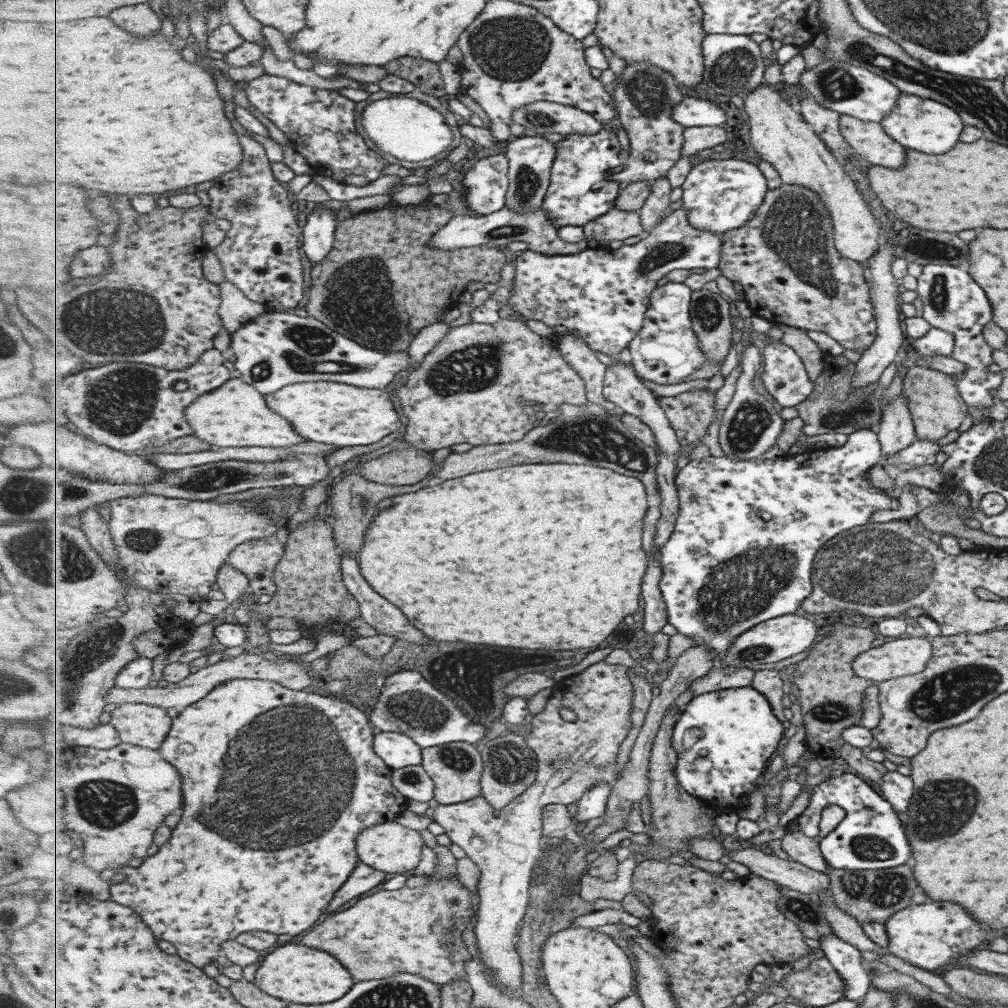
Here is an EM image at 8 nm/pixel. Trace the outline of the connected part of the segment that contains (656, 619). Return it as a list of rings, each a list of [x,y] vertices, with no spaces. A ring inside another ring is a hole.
[[[653,562],[649,564],[649,572],[645,576],[645,592],[643,592],[644,606],[644,629],[649,634],[661,632],[661,628],[665,624],[669,624],[668,612],[665,600],[663,600],[660,582],[664,575],[664,568],[661,562]]]

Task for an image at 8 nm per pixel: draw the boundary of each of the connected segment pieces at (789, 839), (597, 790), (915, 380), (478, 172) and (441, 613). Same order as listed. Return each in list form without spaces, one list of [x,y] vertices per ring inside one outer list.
[[[787,829],[780,844],[793,861],[799,861],[813,871],[826,875],[829,868],[820,855],[817,845],[817,839],[807,836],[805,831],[791,829]]]
[[[601,783],[588,790],[581,801],[573,808],[574,819],[580,826],[588,820],[603,817],[607,811],[607,804],[612,796],[613,786],[609,783]]]
[[[909,367],[902,378],[903,389],[901,397],[905,399],[905,407],[909,411],[916,440],[932,442],[943,438],[947,432],[957,429],[963,422],[967,405],[958,397],[956,380],[950,375],[938,370],[924,367]]]
[[[506,154],[479,159],[464,173],[468,208],[479,215],[500,211],[508,204],[510,160]]]
[[[521,464],[521,466],[508,466],[507,468],[496,468],[495,470],[484,470],[483,472],[474,472],[463,476],[463,478],[454,478],[442,481],[442,483],[434,486],[427,486],[415,492],[397,495],[392,500],[392,505],[383,509],[377,518],[371,523],[369,532],[365,534],[364,545],[358,556],[361,562],[361,572],[367,578],[367,582],[387,600],[393,600],[395,606],[399,606],[405,614],[409,614],[409,620],[413,626],[423,628],[423,632],[427,636],[431,636],[433,640],[445,640],[445,642],[469,642],[469,644],[491,644],[491,646],[511,646],[511,648],[529,648],[529,650],[573,650],[577,648],[591,648],[591,646],[599,646],[603,640],[609,638],[609,632],[613,634],[613,630],[619,626],[631,614],[635,614],[639,610],[639,602],[641,602],[641,584],[643,584],[643,576],[647,572],[647,564],[649,564],[649,556],[645,554],[643,548],[643,518],[649,510],[649,502],[647,502],[646,486],[640,478],[633,476],[623,476],[617,474],[609,468],[599,468],[599,466],[589,466],[589,464]]]

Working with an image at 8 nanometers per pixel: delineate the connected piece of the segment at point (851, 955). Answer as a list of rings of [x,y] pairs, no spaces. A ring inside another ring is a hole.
[[[835,935],[818,938],[818,954],[825,957],[844,982],[843,999],[861,1002],[867,986],[867,971],[861,967],[859,950]]]

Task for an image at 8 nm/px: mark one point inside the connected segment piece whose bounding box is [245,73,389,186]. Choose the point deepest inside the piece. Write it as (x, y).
(320, 124)

